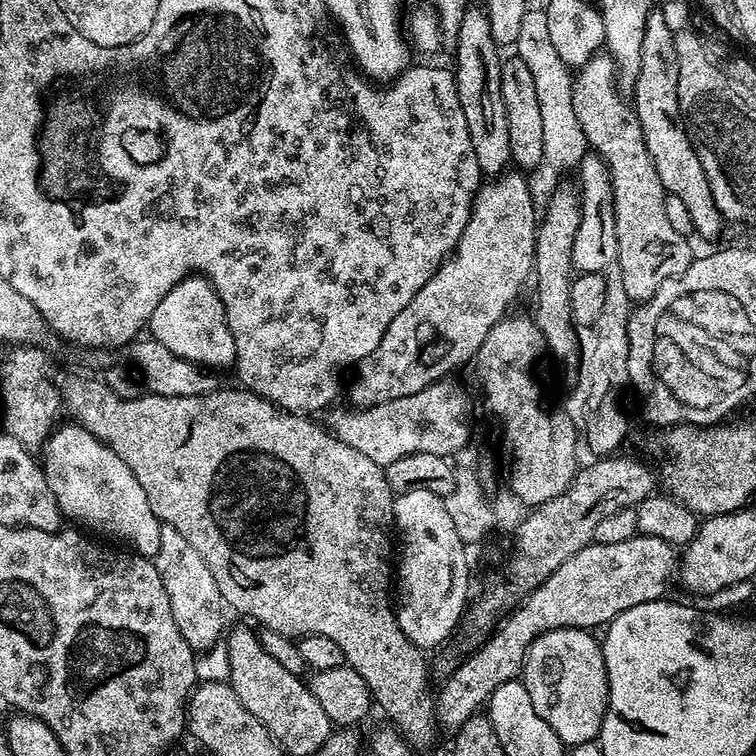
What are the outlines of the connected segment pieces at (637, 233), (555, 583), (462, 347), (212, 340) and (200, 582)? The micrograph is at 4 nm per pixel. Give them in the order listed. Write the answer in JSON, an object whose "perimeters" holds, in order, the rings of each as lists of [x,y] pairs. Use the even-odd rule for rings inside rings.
{"perimeters":[[[[597,54],[589,64],[573,79],[574,112],[581,123],[582,132],[588,140],[588,147],[595,155],[606,162],[610,182],[612,183],[612,197],[614,198],[614,230],[618,234],[618,262],[622,274],[622,286],[626,286],[626,294],[634,302],[651,300],[653,294],[662,286],[662,282],[673,280],[692,265],[694,251],[688,243],[689,237],[678,234],[674,226],[670,226],[666,219],[664,205],[665,191],[658,179],[658,170],[654,170],[654,162],[650,158],[650,150],[646,150],[646,142],[642,138],[642,126],[636,117],[636,109],[627,99],[622,97],[621,89],[616,79],[616,64],[611,56]]],[[[641,536],[626,538],[626,542],[606,542],[605,544],[588,544],[578,554],[571,555],[560,567],[556,568],[550,578],[546,578],[534,591],[514,609],[482,647],[472,653],[465,661],[462,660],[444,681],[438,698],[434,700],[434,714],[439,727],[450,734],[455,733],[471,716],[475,715],[492,696],[494,690],[504,682],[517,679],[522,673],[529,647],[541,634],[551,629],[583,628],[594,630],[605,627],[620,613],[633,606],[661,599],[671,578],[675,577],[678,568],[678,552],[670,542],[662,542],[662,538]]],[[[505,170],[499,176],[489,179],[487,182],[481,183],[480,191],[476,200],[472,203],[472,213],[466,222],[466,230],[462,230],[462,238],[458,238],[456,248],[451,256],[441,264],[439,270],[430,278],[430,282],[426,282],[426,286],[422,286],[422,290],[418,290],[418,294],[414,294],[414,298],[410,298],[410,302],[406,302],[406,310],[402,310],[402,314],[397,314],[394,322],[390,322],[390,326],[386,330],[386,334],[382,334],[382,342],[378,342],[378,346],[374,346],[374,350],[370,350],[370,354],[365,360],[355,365],[356,381],[352,384],[348,396],[353,400],[356,408],[370,408],[375,404],[382,402],[390,402],[394,398],[402,398],[403,396],[413,396],[422,390],[426,390],[430,385],[436,384],[439,380],[445,379],[459,364],[464,364],[475,357],[476,351],[482,346],[482,342],[486,342],[486,334],[490,334],[490,330],[497,324],[499,320],[504,319],[508,308],[512,304],[512,299],[520,292],[520,287],[524,284],[524,279],[531,277],[534,272],[534,261],[536,258],[536,230],[538,227],[538,205],[532,199],[531,186],[529,177],[519,170]]],[[[193,274],[175,284],[164,295],[162,302],[158,302],[154,314],[150,314],[146,328],[151,339],[162,342],[162,346],[166,346],[166,350],[170,350],[170,354],[174,354],[186,362],[194,362],[205,370],[231,369],[235,365],[236,343],[234,342],[234,334],[230,334],[230,326],[226,318],[226,310],[222,306],[222,298],[218,298],[212,283],[202,275]]],[[[169,524],[160,526],[158,554],[154,563],[158,574],[162,574],[162,586],[166,586],[170,610],[174,614],[174,622],[178,622],[178,630],[182,630],[182,638],[186,638],[197,654],[208,651],[218,643],[225,631],[226,613],[224,599],[220,597],[214,574],[210,574],[210,566],[206,566],[202,554],[198,554],[198,550],[194,550],[194,546],[190,546],[190,542],[186,542],[186,538],[182,538],[182,534],[178,534],[178,530]]]]}

